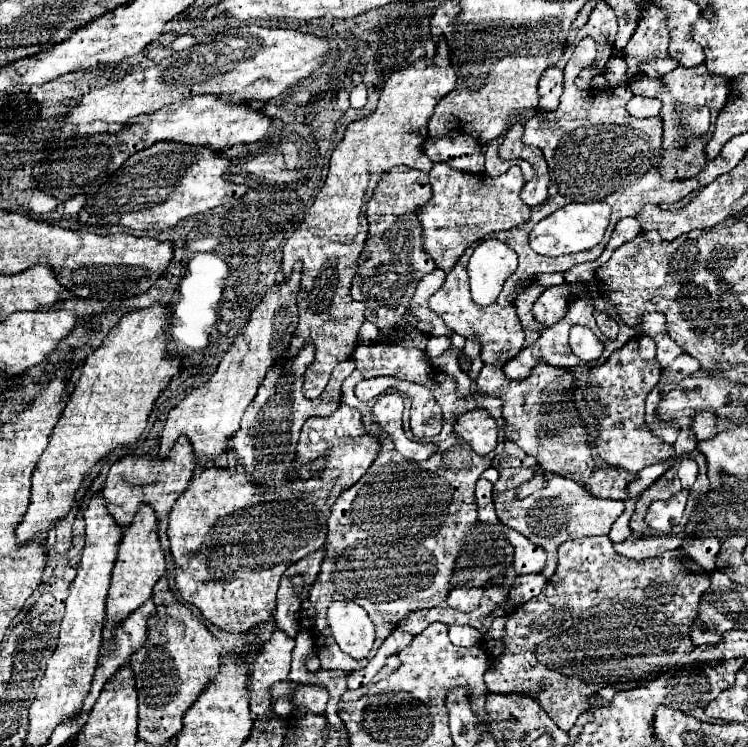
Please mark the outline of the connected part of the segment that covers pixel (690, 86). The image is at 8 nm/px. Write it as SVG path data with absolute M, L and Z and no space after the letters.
M697 65L697 67L677 67L675 71L667 73L665 77L659 79L651 79L651 77L639 77L637 81L633 81L631 85L633 95L645 95L645 97L657 97L663 107L661 107L661 119L663 119L663 129L679 129L677 123L677 113L675 113L675 105L677 103L687 103L687 105L707 105L711 109L711 127L713 121L717 119L719 111L723 109L727 95L729 95L729 79L725 75L709 75L705 65Z

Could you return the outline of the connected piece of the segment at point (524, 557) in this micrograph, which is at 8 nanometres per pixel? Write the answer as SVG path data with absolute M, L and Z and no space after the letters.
M507 529L507 539L515 547L515 571L517 573L541 573L545 567L545 551L537 545L533 545L527 537L521 533L515 533L513 529Z

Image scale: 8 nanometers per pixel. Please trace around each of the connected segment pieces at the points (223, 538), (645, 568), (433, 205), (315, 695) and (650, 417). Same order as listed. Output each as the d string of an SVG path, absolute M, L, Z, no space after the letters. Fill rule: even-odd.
M341 403L333 415L311 417L311 421L304 423L297 443L295 463L287 471L287 479L291 481L291 485L285 485L283 489L261 491L257 487L257 481L249 473L239 469L231 471L221 467L209 467L193 475L187 489L175 501L169 513L169 531L167 531L171 541L173 561L177 565L175 583L181 597L187 603L197 605L207 621L215 623L217 627L229 633L243 633L263 621L269 621L275 613L275 595L281 575L289 565L293 565L301 557L325 547L327 519L335 499L353 483L357 483L361 475L365 475L365 471L377 459L379 449L381 449L379 441L367 435L359 409ZM319 457L327 459L323 471L319 471L315 477L307 481L297 479L295 471L301 465L311 463ZM181 543L197 543L195 545L197 551L189 553L191 561L183 567L181 567Z
M609 537L565 541L559 547L559 567L543 587L543 593L519 605L507 619L501 635L503 653L499 661L493 659L489 663L489 669L485 671L485 685L491 693L517 693L535 699L559 729L569 731L577 717L589 707L589 701L585 699L597 689L607 685L617 691L625 691L625 687L651 681L667 667L673 667L679 653L695 649L689 639L689 629L697 619L699 599L709 585L709 573L693 559L685 557L683 549L635 561L615 553ZM533 677L535 689L525 687L529 685L527 681L533 681Z
M435 163L429 171L433 197L417 211L423 227L423 249L435 265L449 273L465 249L493 231L507 231L529 219L529 207L521 203L519 191L525 185L521 169L511 167L505 175L485 177L485 173L455 171L447 163Z
M301 685L295 695L293 695L293 707L307 707L313 713L325 713L325 705L327 705L327 691L319 685Z
M657 387L655 388L648 394L645 402L645 421L647 421L647 425L655 425L655 407L662 398L660 390Z

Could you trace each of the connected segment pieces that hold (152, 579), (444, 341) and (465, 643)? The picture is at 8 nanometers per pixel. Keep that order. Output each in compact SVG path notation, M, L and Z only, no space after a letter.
M141 505L133 523L125 529L125 535L119 545L119 555L115 561L113 577L111 577L111 589L107 597L107 619L105 619L105 629L103 629L103 647L109 647L113 643L111 635L113 629L125 615L135 611L145 599L151 599L151 589L163 577L167 571L167 561L165 561L165 551L161 549L159 535L157 535L157 515L151 505Z
M429 337L426 353L429 358L433 359L447 353L451 347L453 347L453 343L451 343L449 337Z
M451 625L449 627L449 639L453 641L453 645L459 647L473 647L481 641L479 631L475 631L473 627L459 627L459 625Z

